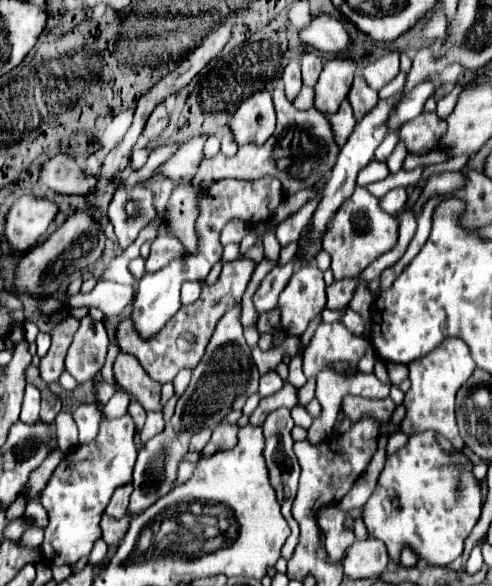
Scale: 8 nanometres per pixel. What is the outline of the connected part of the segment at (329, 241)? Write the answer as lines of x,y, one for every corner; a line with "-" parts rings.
356,187
354,195
332,217
324,235
324,251
332,259
332,269
366,269
374,259
388,253
398,241
398,219
380,207
380,199
364,187

